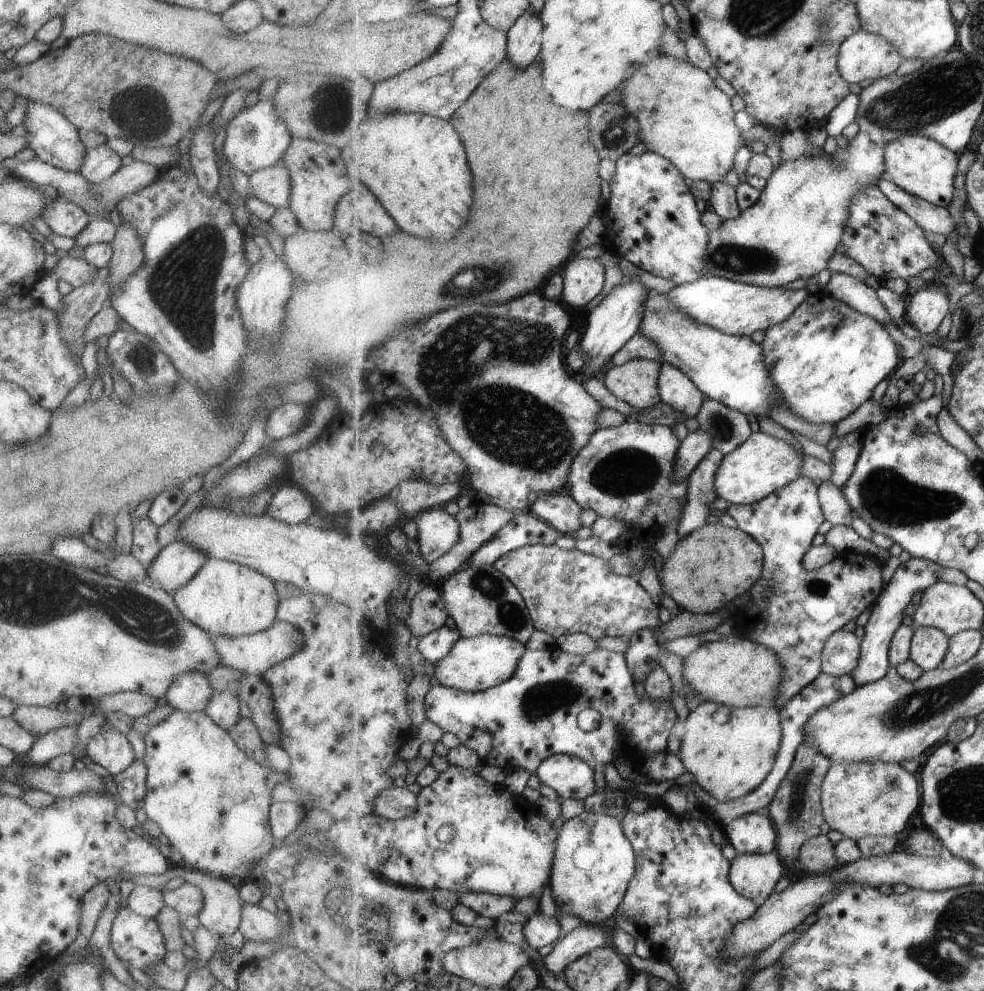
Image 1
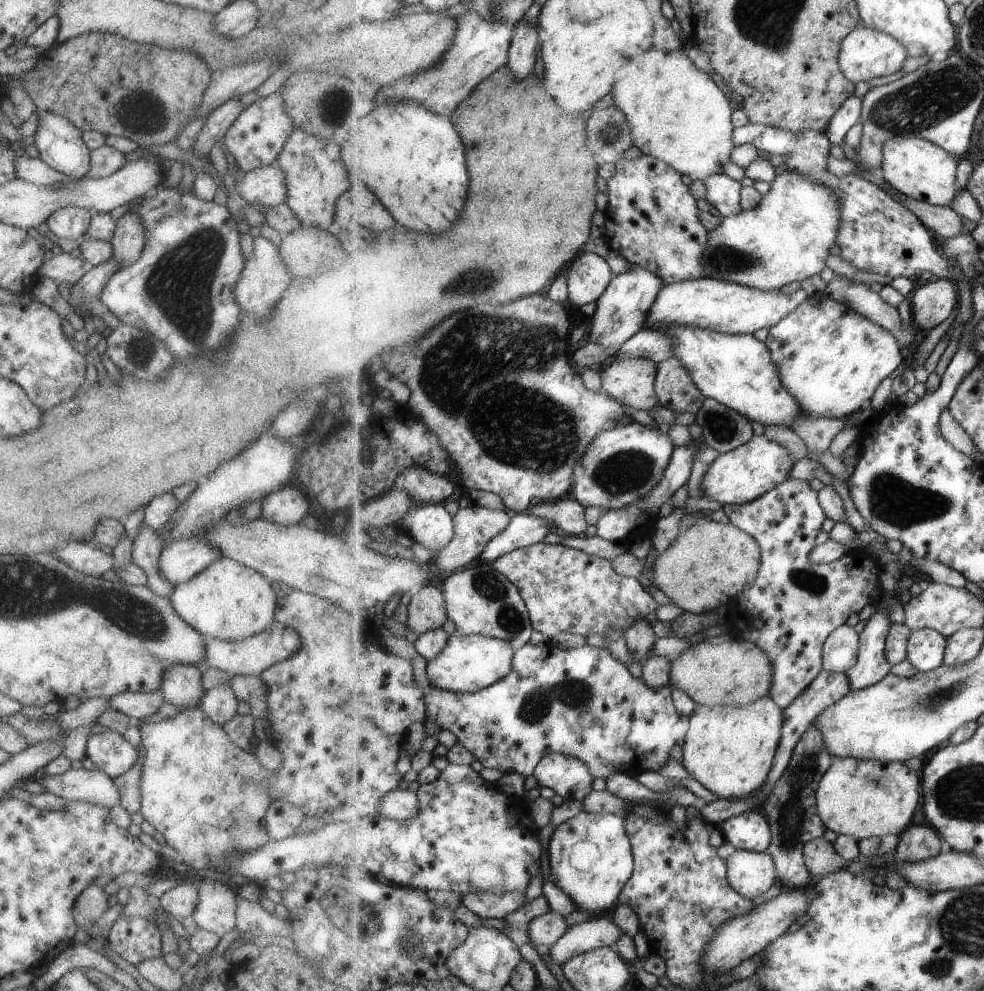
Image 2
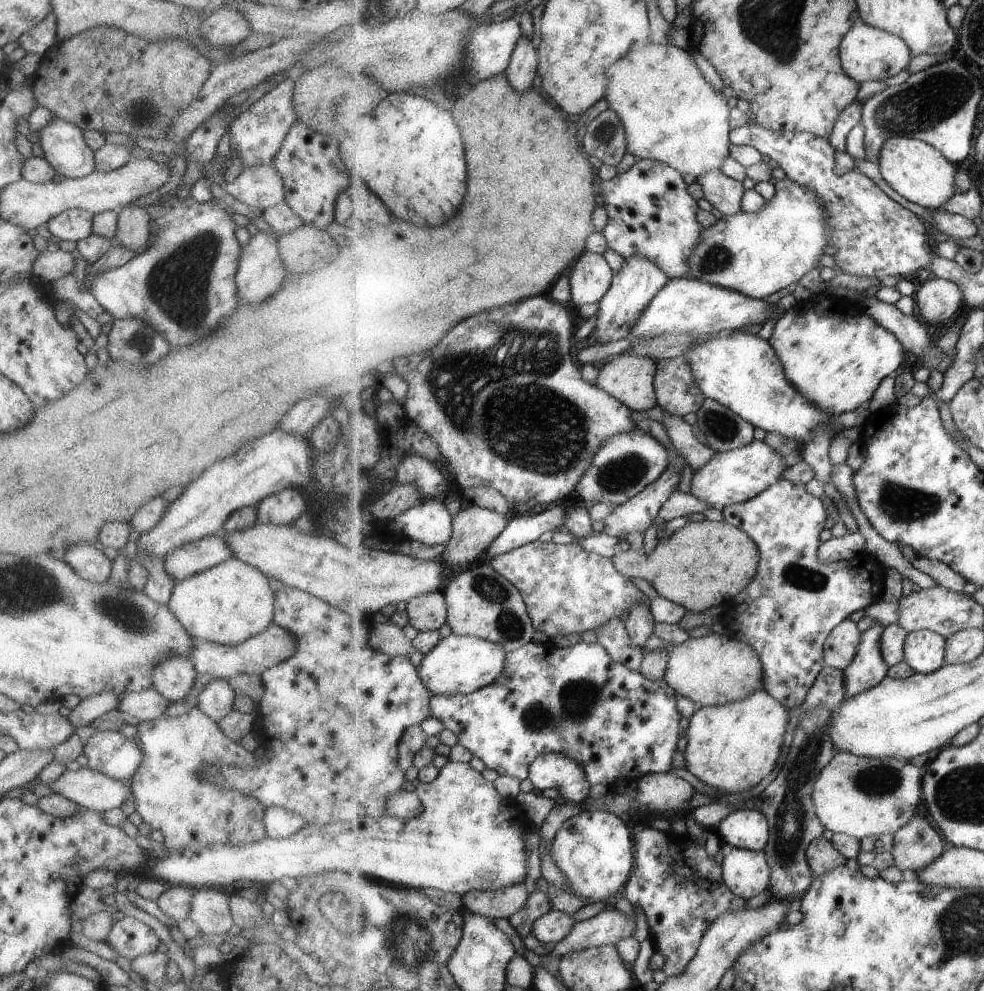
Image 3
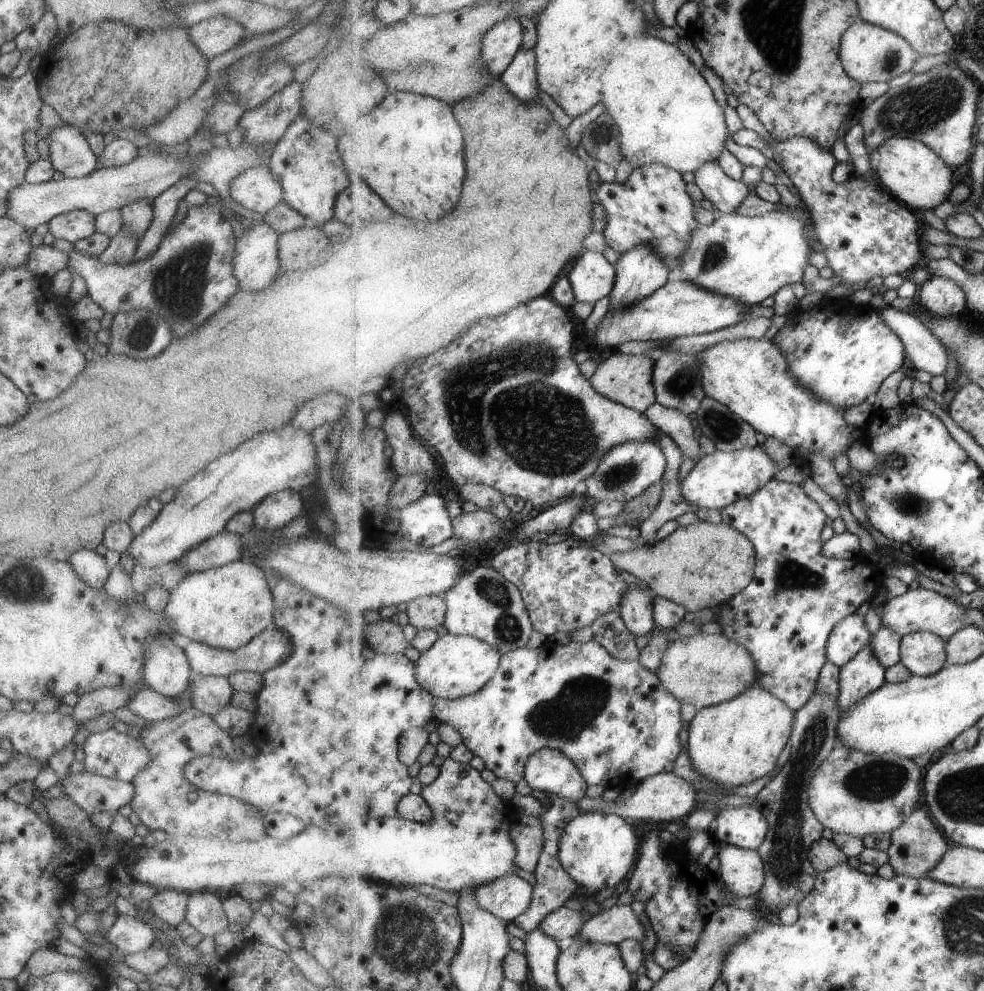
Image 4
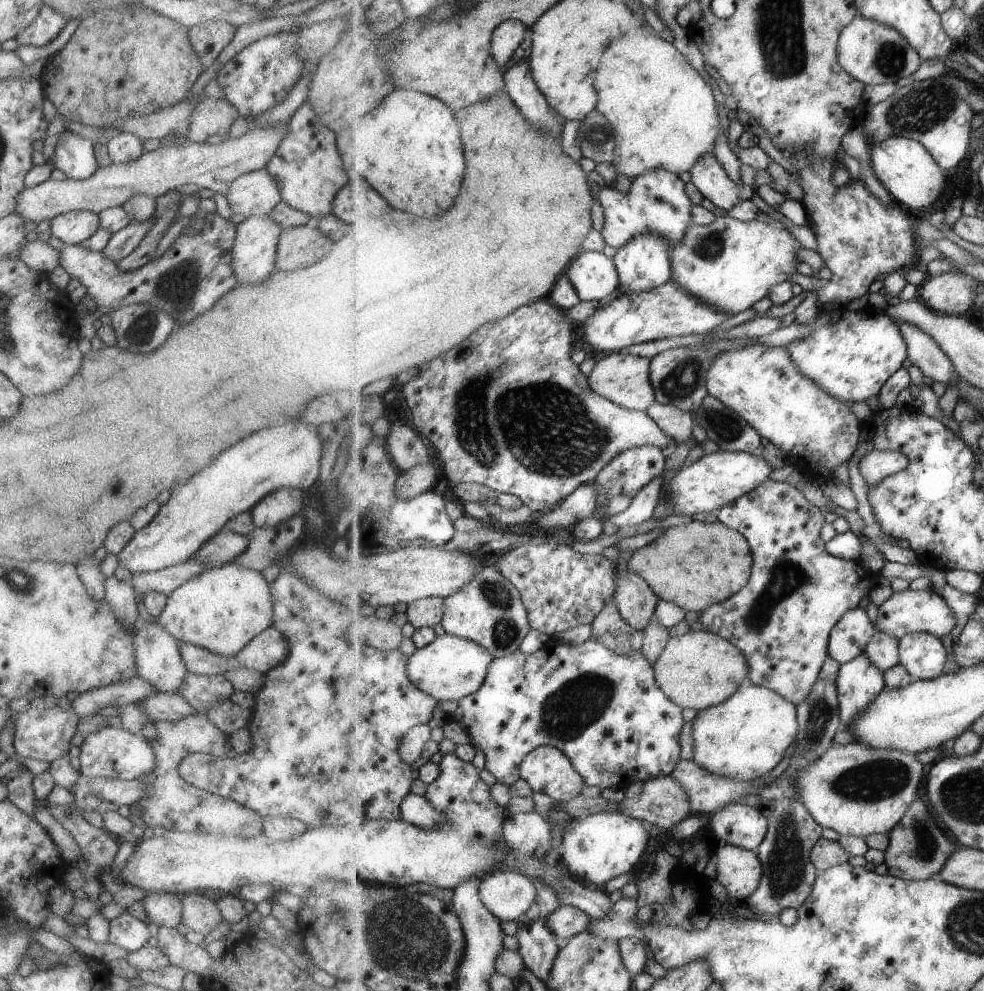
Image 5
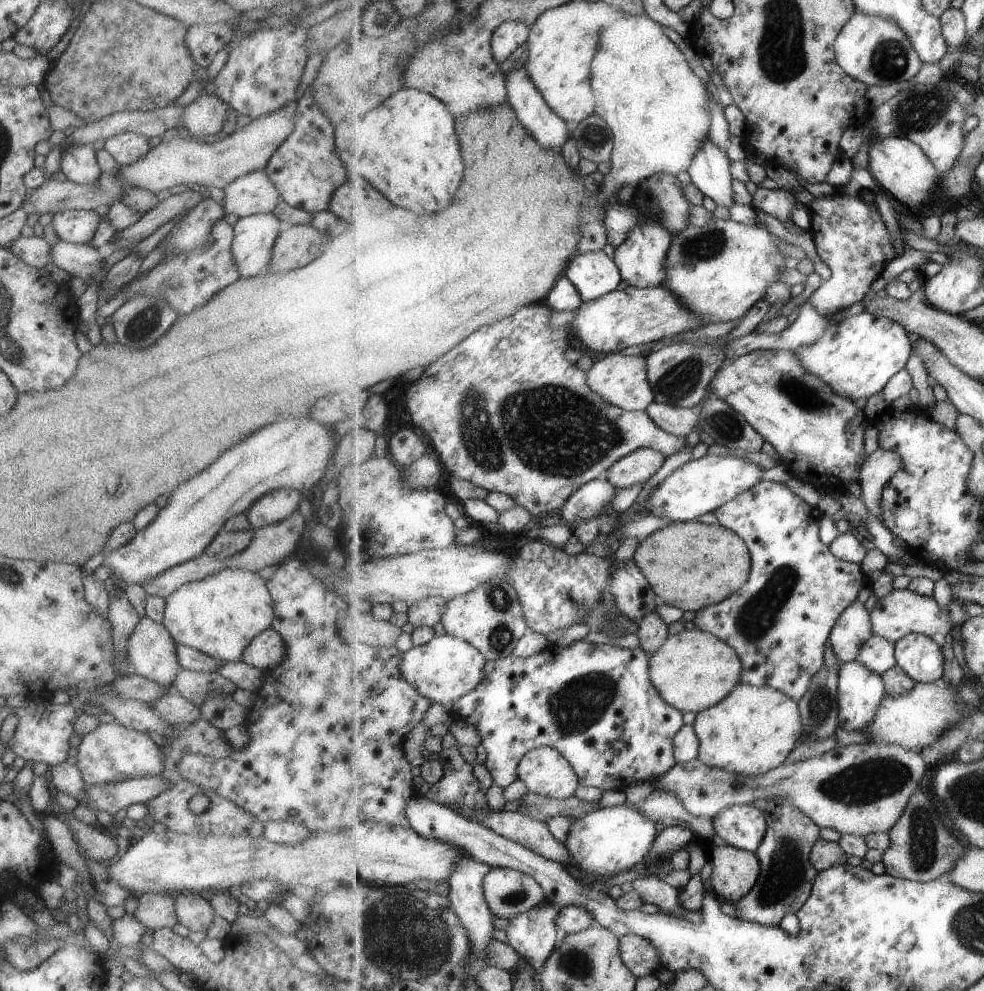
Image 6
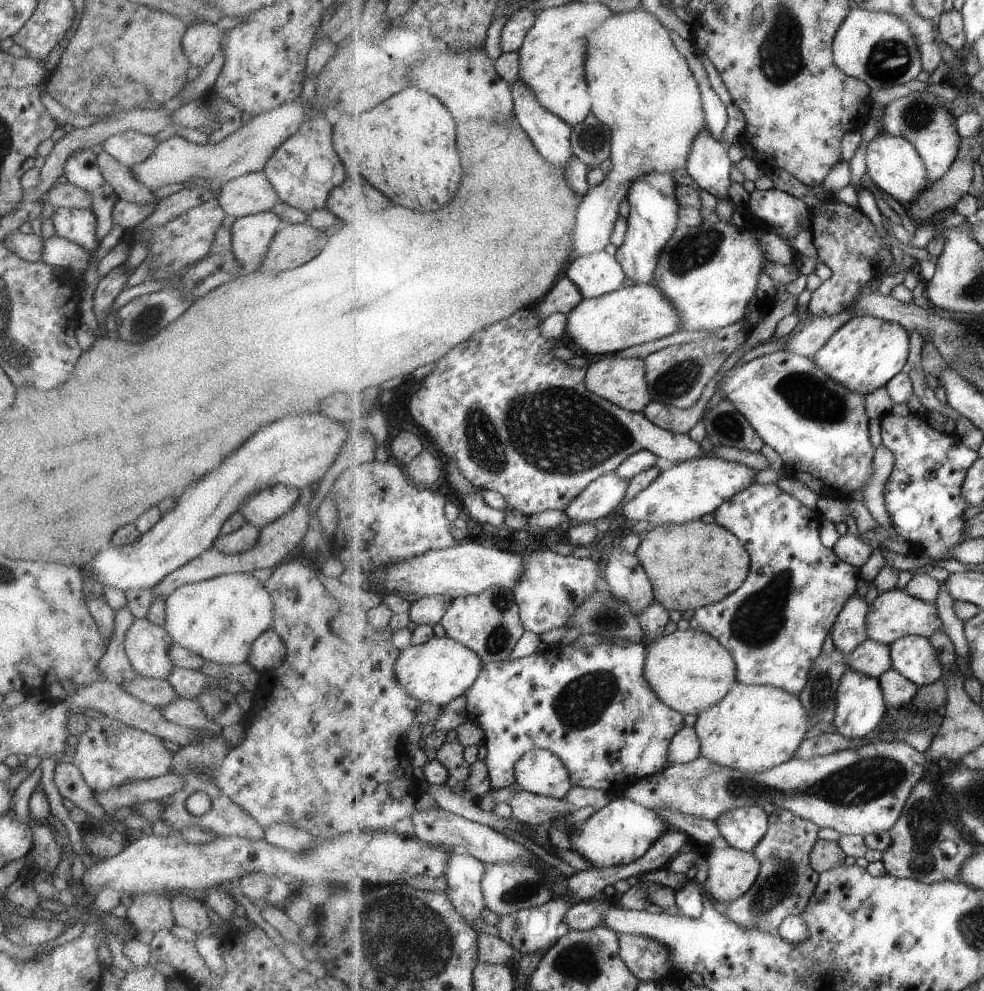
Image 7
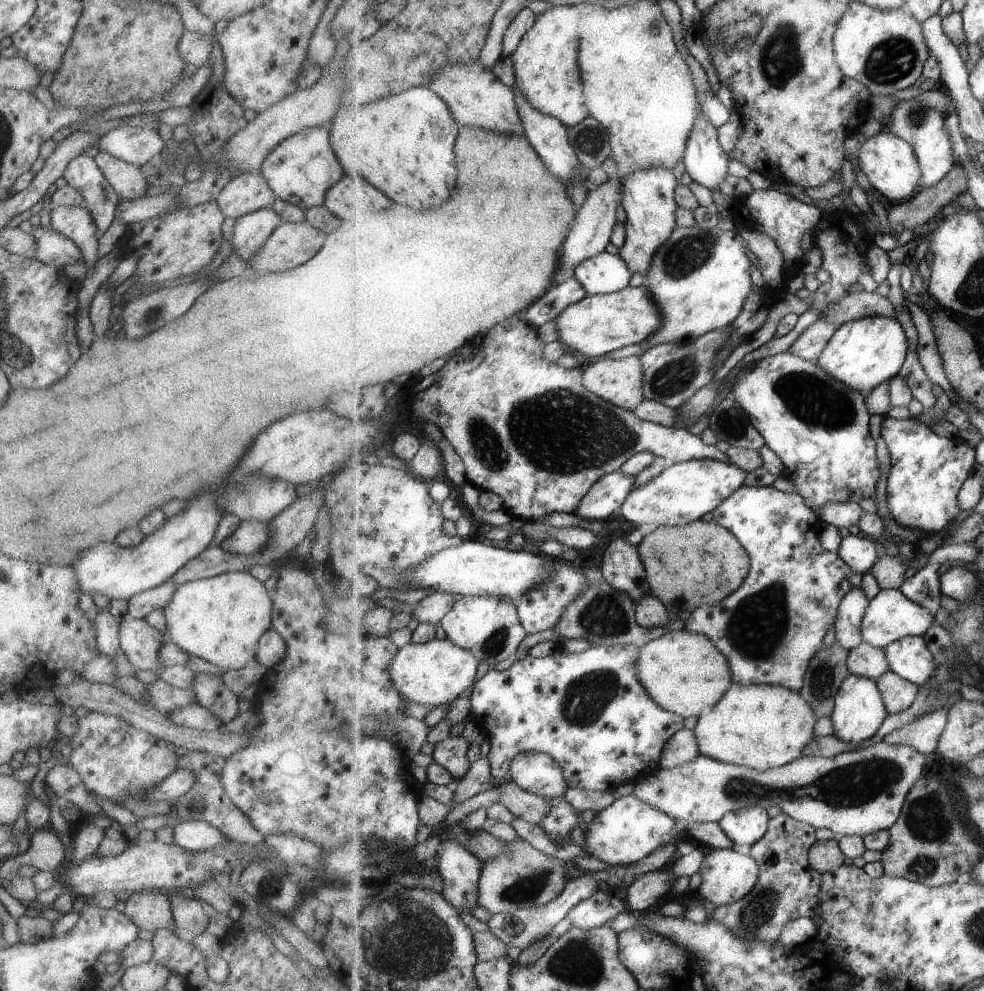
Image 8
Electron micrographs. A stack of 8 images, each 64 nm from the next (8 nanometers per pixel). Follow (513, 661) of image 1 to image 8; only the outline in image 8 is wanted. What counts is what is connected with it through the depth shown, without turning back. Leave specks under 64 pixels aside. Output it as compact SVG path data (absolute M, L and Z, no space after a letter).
M448 637L444 640L434 639L426 644L410 643L398 651L398 654L394 657L388 668L394 688L400 693L401 697L404 697L405 700L411 703L429 708L453 702L453 700L463 695L465 690L471 690L472 684L475 685L482 674L482 670L482 665L474 655L471 655L471 652L455 645Z

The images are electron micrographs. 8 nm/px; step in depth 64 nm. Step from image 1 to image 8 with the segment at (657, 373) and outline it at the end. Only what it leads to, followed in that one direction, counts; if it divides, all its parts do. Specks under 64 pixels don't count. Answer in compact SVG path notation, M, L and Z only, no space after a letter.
M639 357L599 360L596 364L584 367L582 382L586 388L618 408L634 412L647 399L643 385L644 371Z

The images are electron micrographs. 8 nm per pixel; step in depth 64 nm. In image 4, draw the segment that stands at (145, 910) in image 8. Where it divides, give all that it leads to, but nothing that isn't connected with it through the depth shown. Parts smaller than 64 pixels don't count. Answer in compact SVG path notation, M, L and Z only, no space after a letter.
M172 889L157 891L148 901L151 913L171 927L184 920L187 893L176 892Z

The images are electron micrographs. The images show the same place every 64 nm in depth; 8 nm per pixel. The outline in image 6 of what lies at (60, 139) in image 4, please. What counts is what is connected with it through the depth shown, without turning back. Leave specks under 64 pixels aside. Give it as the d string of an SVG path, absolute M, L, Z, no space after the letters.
M68 145L60 157L60 171L66 180L79 185L93 185L102 174L89 145Z

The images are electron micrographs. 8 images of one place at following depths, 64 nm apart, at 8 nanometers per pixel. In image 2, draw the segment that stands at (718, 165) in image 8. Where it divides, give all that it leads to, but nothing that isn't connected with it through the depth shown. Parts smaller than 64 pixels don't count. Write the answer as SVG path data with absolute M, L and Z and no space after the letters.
M723 173L712 175L703 182L708 187L706 200L714 211L724 218L742 212L740 203L744 183L739 183Z

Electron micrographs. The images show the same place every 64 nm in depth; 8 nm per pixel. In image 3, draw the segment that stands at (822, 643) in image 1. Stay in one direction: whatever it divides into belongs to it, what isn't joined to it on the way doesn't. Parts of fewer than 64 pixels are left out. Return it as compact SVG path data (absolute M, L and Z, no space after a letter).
M780 479L753 499L727 506L723 514L723 522L750 535L760 553L755 579L739 596L735 596L735 608L729 612L729 618L733 620L729 622L729 630L735 632L737 640L749 644L758 653L762 661L764 690L793 711L806 702L811 688L814 688L824 670L824 648L831 632L850 618L853 612L882 599L887 568L865 551L853 559L831 563L818 559L818 551L822 546L819 536L825 530L828 516L821 499L809 494L803 483L794 484Z

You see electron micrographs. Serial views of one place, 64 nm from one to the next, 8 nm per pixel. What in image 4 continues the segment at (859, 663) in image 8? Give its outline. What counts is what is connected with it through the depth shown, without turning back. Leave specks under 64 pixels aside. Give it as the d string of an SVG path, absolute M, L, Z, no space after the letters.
M882 627L875 632L870 641L876 660L885 668L902 663L902 638L897 632Z

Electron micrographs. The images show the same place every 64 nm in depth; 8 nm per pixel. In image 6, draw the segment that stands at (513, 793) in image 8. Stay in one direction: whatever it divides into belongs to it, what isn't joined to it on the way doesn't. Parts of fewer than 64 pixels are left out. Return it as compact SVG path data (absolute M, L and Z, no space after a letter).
M528 793L522 796L520 799L520 806L517 810L522 816L528 817L529 819L534 819L537 821L542 821L543 823L547 823L550 818L555 816L573 816L577 819L584 818L589 813L593 812L593 809L597 806L598 803L585 803L581 800L578 800L575 796L571 796L567 799L553 799L552 797L543 797L540 795L535 795L533 793Z

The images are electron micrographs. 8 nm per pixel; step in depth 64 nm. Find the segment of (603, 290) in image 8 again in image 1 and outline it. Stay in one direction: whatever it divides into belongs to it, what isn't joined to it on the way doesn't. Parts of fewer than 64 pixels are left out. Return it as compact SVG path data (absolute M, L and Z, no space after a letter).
M576 256L564 268L565 290L562 299L569 307L583 311L603 292L607 268L601 260Z

